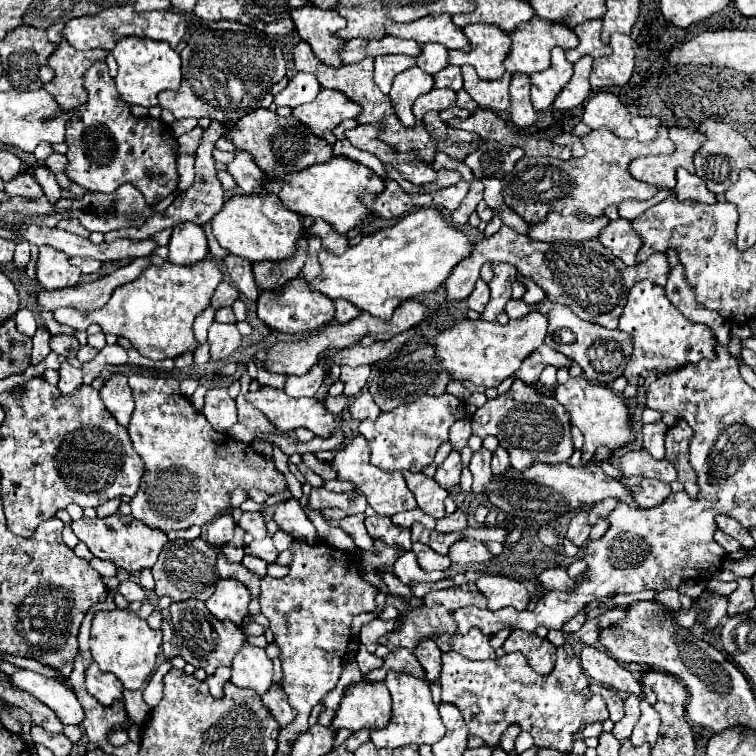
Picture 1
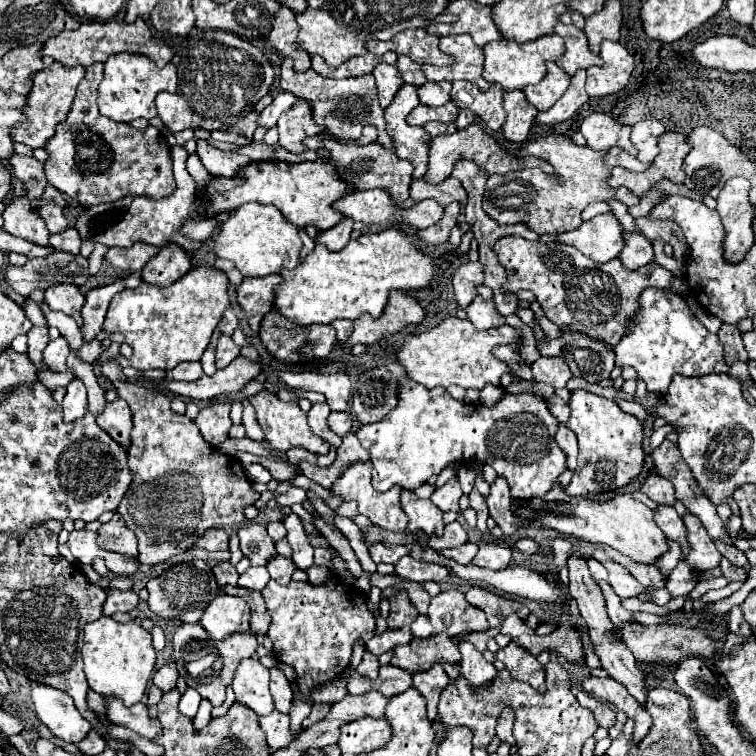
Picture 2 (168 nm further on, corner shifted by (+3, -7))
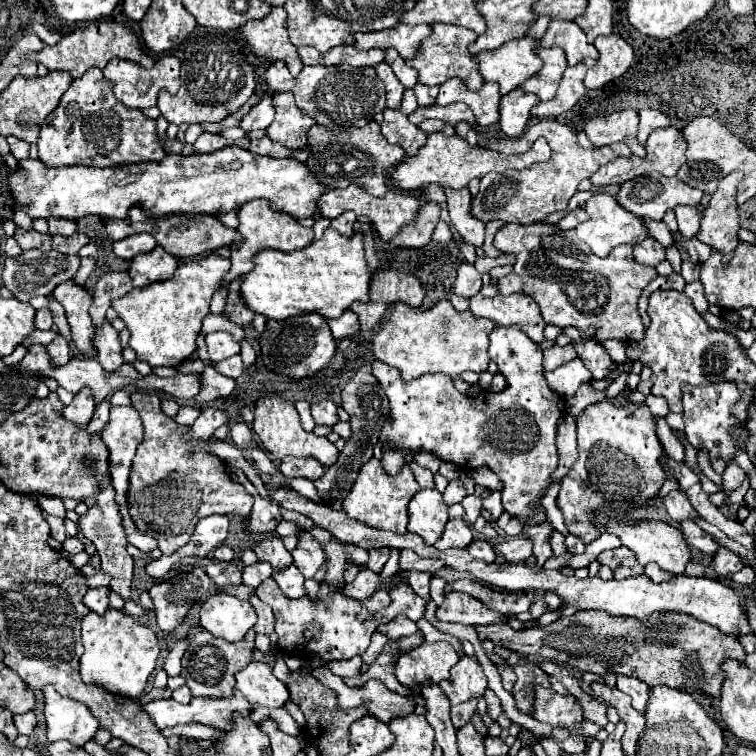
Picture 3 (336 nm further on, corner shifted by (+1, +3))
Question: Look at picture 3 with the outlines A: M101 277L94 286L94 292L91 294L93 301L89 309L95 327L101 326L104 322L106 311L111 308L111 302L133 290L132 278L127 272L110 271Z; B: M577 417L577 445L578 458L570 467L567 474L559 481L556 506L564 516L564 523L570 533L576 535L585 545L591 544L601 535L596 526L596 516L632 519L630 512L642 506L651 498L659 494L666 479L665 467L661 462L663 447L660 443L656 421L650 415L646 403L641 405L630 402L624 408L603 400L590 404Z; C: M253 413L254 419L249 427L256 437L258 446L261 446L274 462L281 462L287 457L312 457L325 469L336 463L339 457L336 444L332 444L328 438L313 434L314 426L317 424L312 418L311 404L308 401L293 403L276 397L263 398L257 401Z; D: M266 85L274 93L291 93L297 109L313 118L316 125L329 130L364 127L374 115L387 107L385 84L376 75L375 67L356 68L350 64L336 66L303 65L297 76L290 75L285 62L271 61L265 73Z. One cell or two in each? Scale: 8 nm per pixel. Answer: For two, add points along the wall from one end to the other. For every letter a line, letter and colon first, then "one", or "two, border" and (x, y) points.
A: one
B: one
C: two, border (295, 403), (294, 406), (300, 424), (308, 432), (312, 433)
D: one

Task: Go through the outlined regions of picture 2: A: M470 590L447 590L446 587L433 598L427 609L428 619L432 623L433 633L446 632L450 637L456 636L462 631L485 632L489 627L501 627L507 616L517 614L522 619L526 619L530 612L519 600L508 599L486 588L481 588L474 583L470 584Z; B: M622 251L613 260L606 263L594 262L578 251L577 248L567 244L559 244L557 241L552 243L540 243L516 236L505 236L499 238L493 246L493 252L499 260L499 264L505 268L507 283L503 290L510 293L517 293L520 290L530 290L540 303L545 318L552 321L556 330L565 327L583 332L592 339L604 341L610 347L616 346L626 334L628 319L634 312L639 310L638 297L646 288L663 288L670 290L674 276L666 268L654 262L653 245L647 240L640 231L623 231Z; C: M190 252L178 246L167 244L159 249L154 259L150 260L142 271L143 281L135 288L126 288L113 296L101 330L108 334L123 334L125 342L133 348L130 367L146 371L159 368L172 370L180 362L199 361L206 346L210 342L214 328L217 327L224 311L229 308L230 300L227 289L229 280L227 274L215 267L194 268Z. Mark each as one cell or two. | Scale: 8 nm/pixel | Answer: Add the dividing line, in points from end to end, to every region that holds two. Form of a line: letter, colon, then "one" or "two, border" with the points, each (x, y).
A: two, border (464, 590), (465, 597), (475, 607), (480, 608), (485, 613), (489, 626)
B: two, border (617, 257), (624, 267), (633, 270), (649, 261), (653, 261)
C: two, border (192, 266), (176, 281), (164, 286), (142, 281)

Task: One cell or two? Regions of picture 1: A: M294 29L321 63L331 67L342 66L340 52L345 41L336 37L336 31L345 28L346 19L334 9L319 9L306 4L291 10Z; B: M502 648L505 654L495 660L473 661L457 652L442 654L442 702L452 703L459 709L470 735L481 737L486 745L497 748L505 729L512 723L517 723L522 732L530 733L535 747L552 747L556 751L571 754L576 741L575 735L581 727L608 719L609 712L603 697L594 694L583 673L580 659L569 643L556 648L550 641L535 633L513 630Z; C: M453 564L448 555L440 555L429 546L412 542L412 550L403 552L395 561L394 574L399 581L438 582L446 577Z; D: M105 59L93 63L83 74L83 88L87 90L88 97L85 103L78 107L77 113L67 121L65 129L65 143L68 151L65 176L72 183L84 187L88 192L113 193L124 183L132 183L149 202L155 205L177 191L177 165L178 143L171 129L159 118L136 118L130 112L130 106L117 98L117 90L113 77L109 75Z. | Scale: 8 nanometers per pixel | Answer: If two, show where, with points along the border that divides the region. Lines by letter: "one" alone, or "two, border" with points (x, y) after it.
A: one
B: two, border (556, 648), (553, 668), (546, 675), (536, 672), (517, 650), (505, 653)
C: two, border (412, 550), (411, 552), (416, 558), (416, 562), (426, 572), (446, 572)
D: one

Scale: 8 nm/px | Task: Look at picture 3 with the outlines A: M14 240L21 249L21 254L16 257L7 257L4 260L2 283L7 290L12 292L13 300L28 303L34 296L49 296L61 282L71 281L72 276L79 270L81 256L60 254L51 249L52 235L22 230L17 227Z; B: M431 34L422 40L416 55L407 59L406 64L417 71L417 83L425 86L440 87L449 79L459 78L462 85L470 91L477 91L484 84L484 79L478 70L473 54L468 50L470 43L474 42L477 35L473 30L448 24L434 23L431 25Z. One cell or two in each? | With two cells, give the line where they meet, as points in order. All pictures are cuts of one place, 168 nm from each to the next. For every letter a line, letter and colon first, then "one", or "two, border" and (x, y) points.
A: two, border (50, 248), (48, 251), (36, 248), (21, 251)
B: one

